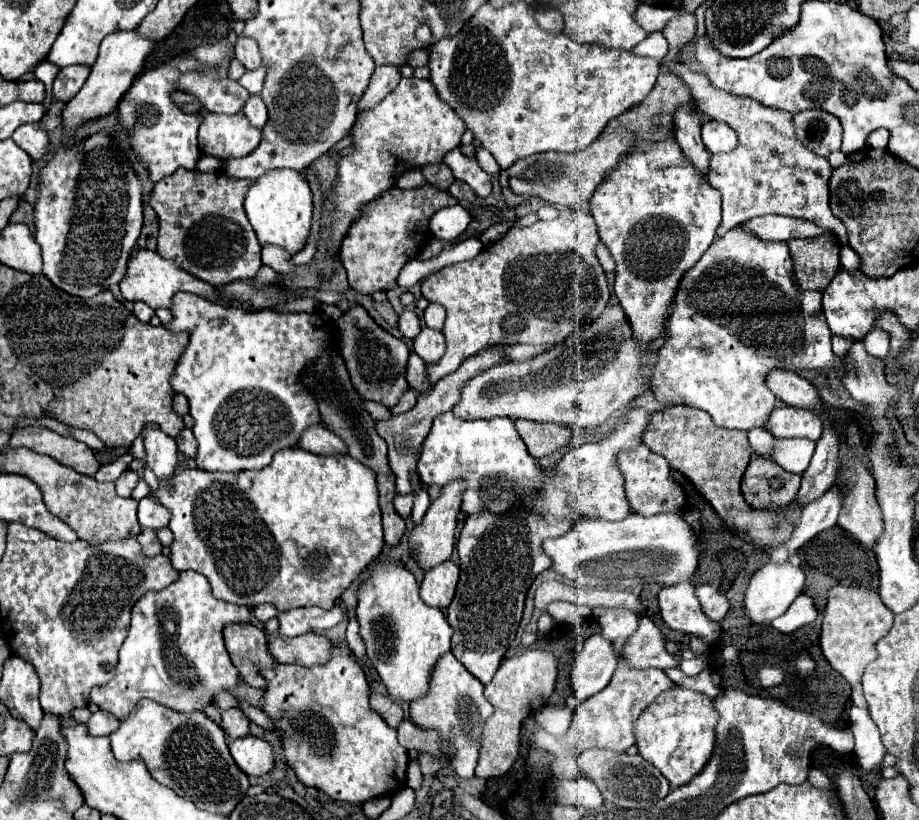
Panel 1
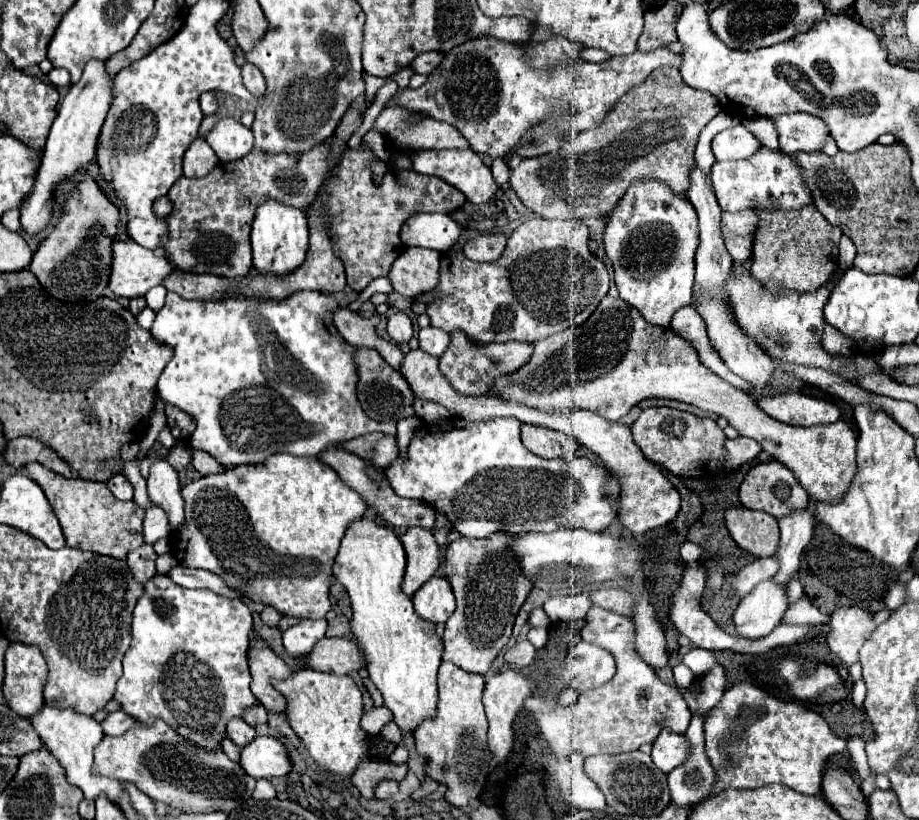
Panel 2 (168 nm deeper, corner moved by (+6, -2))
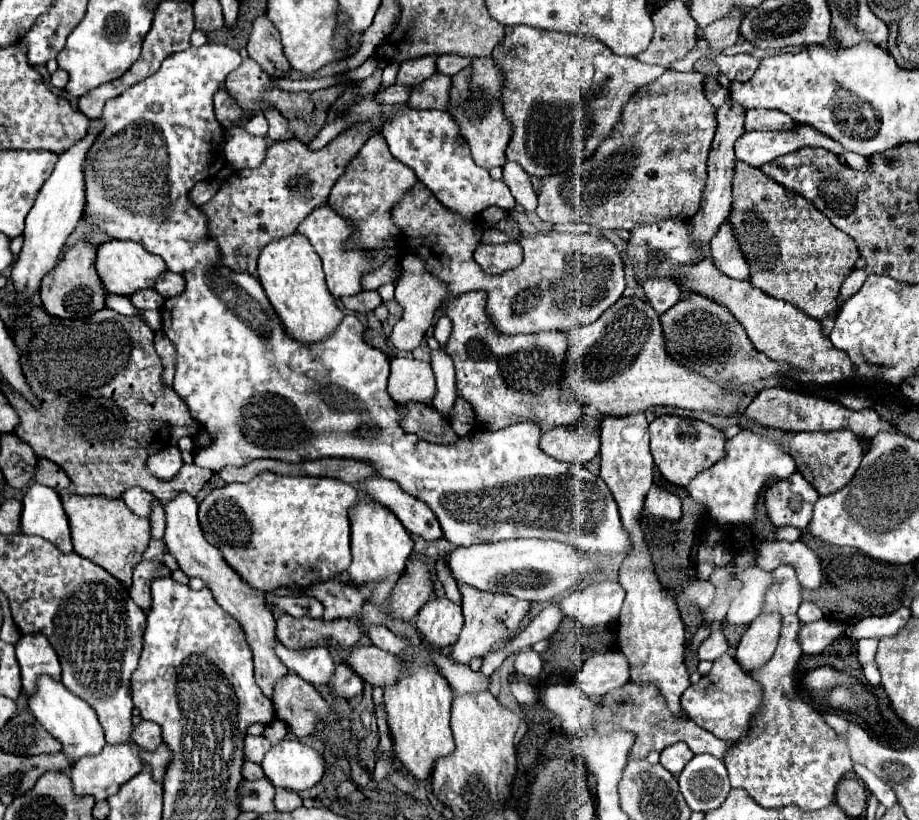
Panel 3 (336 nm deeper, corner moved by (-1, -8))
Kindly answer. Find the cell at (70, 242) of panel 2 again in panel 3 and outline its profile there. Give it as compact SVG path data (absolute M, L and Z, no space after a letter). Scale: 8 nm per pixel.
M78 242L72 250L64 254L62 262L52 272L48 272L48 278L44 278L42 282L40 298L44 310L50 316L56 316L60 320L86 318L104 308L104 288L96 274L94 258L96 258L96 248L88 242Z

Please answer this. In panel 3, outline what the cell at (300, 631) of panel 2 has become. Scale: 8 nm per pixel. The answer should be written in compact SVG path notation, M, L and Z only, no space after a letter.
M280 642L274 644L276 656L288 666L290 672L296 672L300 678L314 686L328 686L330 676L334 674L334 660L324 646L314 646L306 650L288 650Z

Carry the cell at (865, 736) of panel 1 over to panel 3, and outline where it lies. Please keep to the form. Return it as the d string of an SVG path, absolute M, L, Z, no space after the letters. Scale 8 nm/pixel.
M872 660L872 662L868 662L868 664L864 664L864 666L862 666L862 670L864 670L866 680L868 680L872 686L878 686L878 684L880 684L880 672L878 672L878 666L876 666L876 662L874 662L874 660Z

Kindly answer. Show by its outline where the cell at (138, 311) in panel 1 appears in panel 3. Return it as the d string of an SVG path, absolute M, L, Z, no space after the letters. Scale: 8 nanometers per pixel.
M144 288L140 292L134 292L130 296L130 302L138 310L158 310L164 304L164 298L154 290L154 288Z

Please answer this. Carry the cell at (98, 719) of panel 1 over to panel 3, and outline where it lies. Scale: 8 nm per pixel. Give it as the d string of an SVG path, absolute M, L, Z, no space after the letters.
M144 720L142 724L138 724L138 726L134 728L132 740L134 740L140 748L144 748L144 750L148 750L148 752L154 752L158 746L164 744L164 740L162 740L162 728L160 728L156 722Z

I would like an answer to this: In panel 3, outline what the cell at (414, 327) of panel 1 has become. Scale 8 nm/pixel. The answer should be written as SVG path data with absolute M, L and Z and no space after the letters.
M406 254L402 258L402 278L398 280L398 284L395 284L394 297L404 308L404 316L400 318L400 322L394 326L394 330L390 334L390 342L394 348L404 350L404 352L412 352L422 342L426 330L432 324L436 308L446 298L446 292L448 290L444 288L444 284L440 284L440 280L432 278L432 274L426 272L424 262L416 254Z

